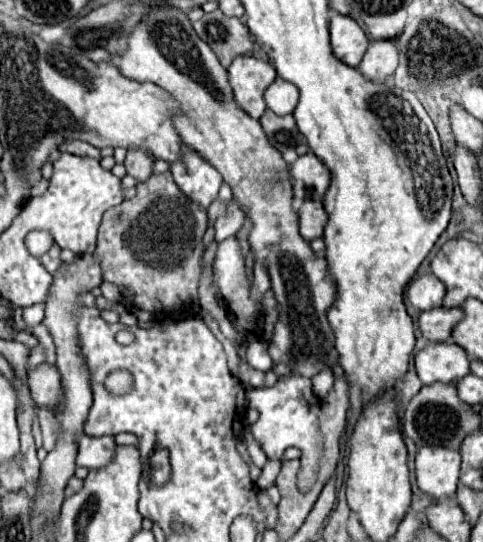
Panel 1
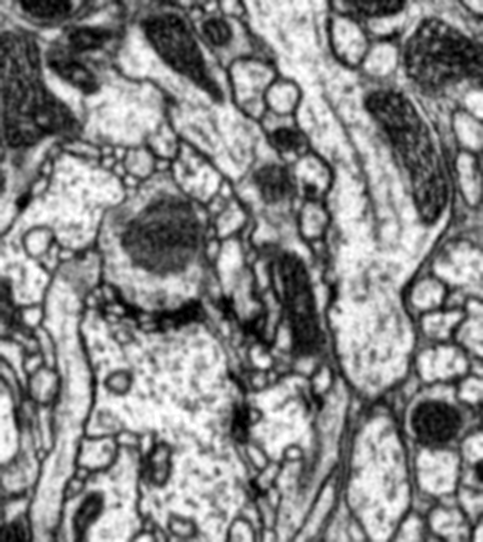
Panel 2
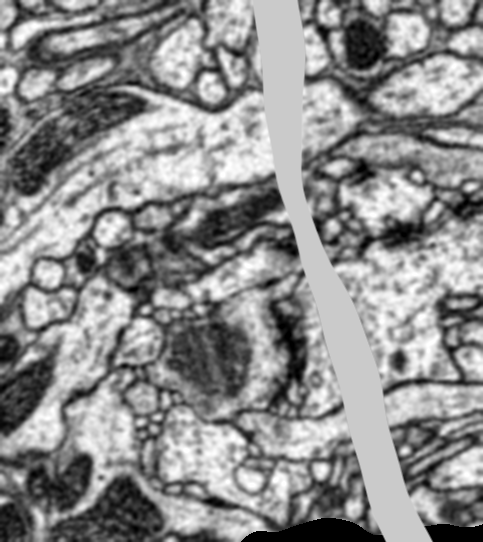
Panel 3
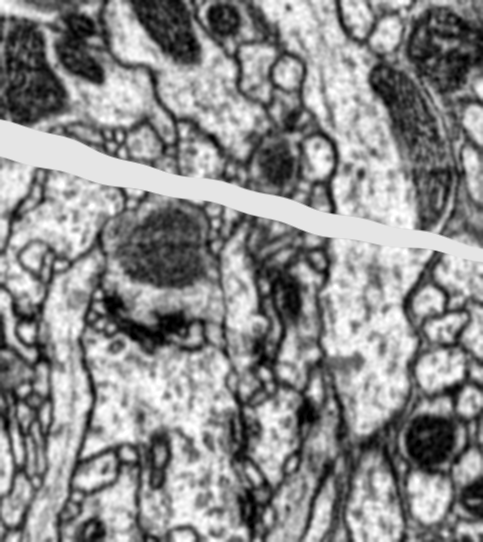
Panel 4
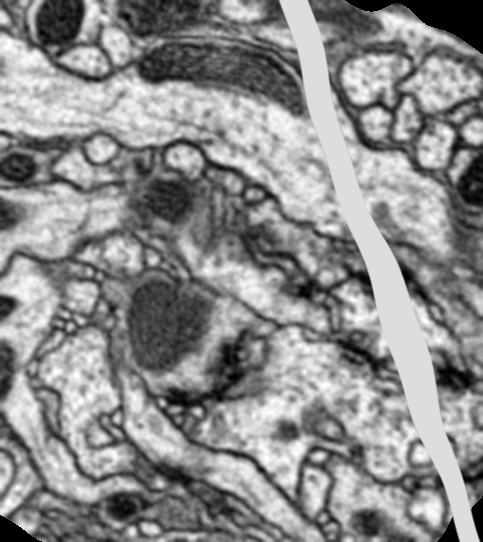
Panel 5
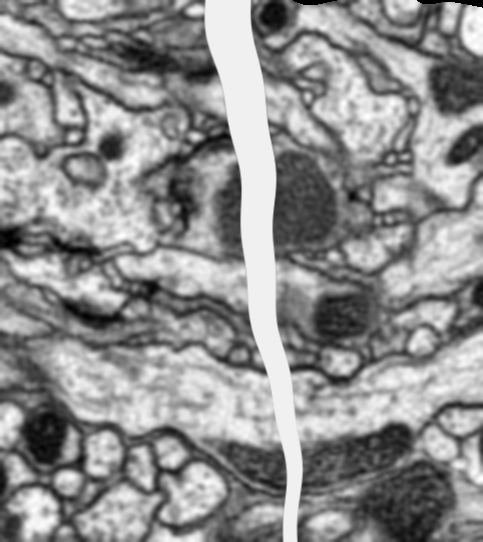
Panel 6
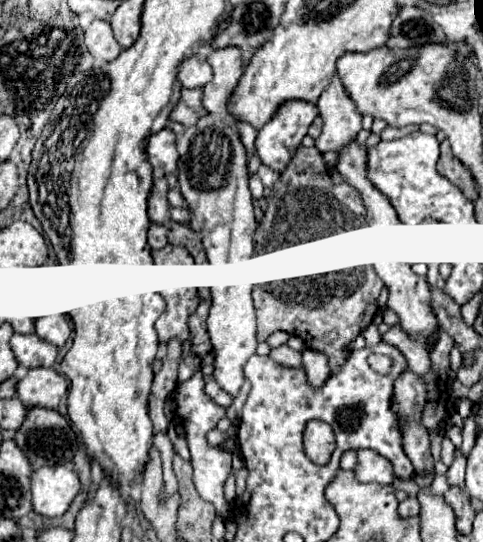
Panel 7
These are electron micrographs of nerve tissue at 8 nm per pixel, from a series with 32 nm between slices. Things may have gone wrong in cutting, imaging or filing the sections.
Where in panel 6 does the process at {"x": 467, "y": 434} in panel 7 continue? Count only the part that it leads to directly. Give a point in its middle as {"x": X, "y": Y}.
{"x": 124, "y": 25}

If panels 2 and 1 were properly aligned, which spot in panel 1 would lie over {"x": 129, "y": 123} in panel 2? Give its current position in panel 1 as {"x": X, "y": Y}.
{"x": 129, "y": 123}

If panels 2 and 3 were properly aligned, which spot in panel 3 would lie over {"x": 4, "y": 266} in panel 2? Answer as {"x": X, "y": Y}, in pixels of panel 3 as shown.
{"x": 281, "y": 506}

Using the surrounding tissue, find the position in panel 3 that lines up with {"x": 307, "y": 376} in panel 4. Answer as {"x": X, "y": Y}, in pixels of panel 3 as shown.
{"x": 321, "y": 181}

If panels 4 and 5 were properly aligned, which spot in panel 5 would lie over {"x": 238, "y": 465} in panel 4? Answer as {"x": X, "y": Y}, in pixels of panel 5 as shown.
{"x": 381, "y": 372}

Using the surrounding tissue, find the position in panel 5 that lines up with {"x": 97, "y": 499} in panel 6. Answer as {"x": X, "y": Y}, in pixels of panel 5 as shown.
{"x": 456, "y": 104}

